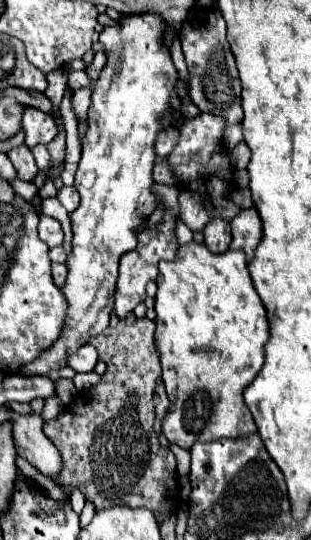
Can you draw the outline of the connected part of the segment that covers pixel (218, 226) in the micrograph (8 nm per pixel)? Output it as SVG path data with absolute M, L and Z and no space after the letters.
M210 221L204 227L204 243L212 253L224 253L230 245L230 225L226 221Z

